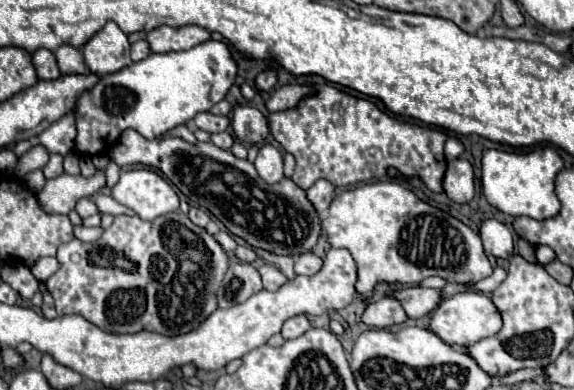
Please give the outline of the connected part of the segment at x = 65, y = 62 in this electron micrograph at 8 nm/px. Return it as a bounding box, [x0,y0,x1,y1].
[54,45,86,75]

